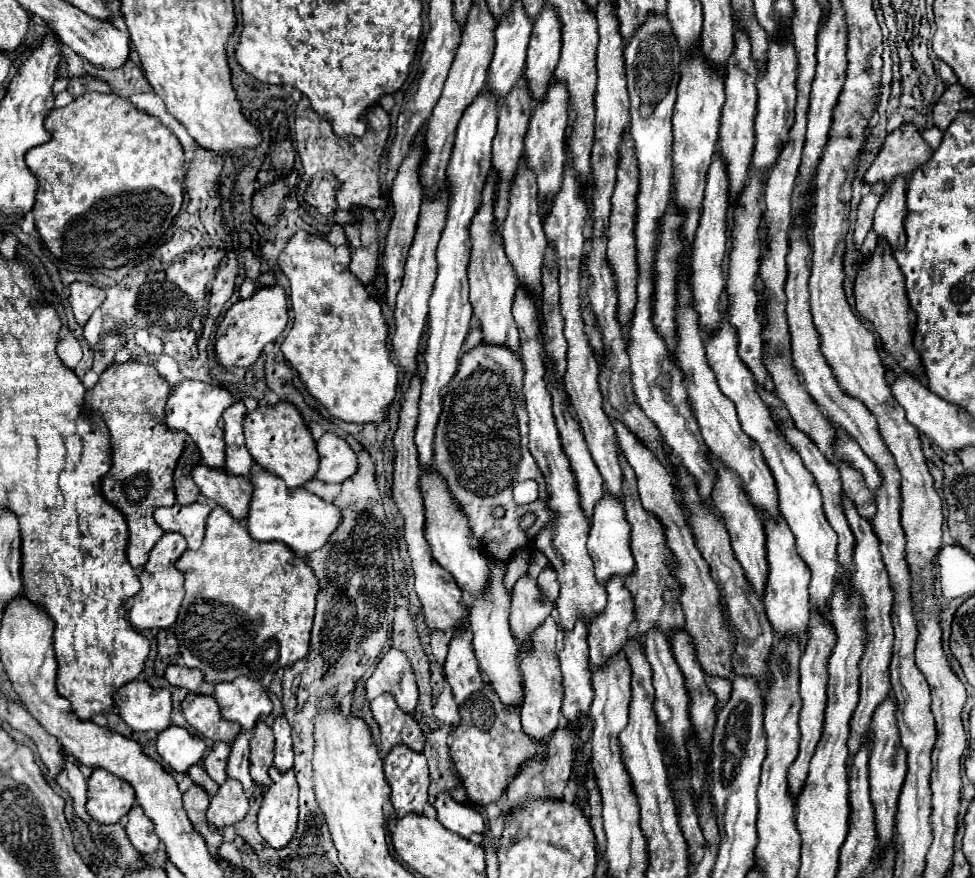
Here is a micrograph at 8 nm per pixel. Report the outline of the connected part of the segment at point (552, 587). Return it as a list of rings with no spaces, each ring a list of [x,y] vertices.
[[[546,566],[542,570],[537,578],[537,582],[540,590],[544,592],[544,596],[548,596],[550,600],[556,600],[558,598],[560,586],[558,586],[558,580],[556,580],[556,572],[550,566]]]

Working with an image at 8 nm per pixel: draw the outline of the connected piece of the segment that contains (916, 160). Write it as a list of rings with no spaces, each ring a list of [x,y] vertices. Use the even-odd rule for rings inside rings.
[[[902,124],[900,128],[896,128],[894,132],[888,132],[884,146],[880,148],[876,160],[872,162],[870,170],[864,174],[864,182],[866,184],[876,184],[876,182],[892,182],[896,176],[912,176],[912,172],[920,166],[926,164],[932,158],[932,148],[924,142],[924,138],[920,136],[920,130],[914,124]]]

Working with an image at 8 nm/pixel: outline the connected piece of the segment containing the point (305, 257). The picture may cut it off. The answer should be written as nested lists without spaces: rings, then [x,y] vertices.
[[[296,232],[296,236],[290,238],[290,242],[286,244],[286,248],[282,250],[282,254],[278,256],[278,262],[280,262],[280,268],[284,270],[284,274],[288,276],[290,280],[290,300],[292,300],[292,310],[294,310],[294,324],[290,328],[290,334],[286,336],[286,340],[282,342],[282,354],[284,358],[298,370],[300,374],[300,380],[304,382],[306,390],[310,392],[312,398],[316,398],[334,418],[340,418],[344,422],[352,422],[352,424],[378,424],[382,420],[388,418],[388,408],[392,406],[394,402],[394,396],[396,396],[396,386],[398,386],[398,366],[390,360],[390,350],[386,346],[386,340],[388,340],[388,324],[384,320],[384,314],[382,314],[382,308],[380,304],[368,294],[366,286],[350,272],[348,264],[350,264],[350,246],[344,244],[344,246],[332,246],[330,242],[318,238],[318,236],[310,236],[308,232]]]

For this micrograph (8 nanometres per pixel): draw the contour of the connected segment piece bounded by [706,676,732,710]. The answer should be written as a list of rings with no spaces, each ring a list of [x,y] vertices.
[[[706,676],[706,682],[708,682],[710,690],[716,694],[716,698],[718,698],[716,708],[720,710],[726,704],[726,700],[728,700],[728,696],[732,692],[732,682],[728,678],[714,678],[714,676]]]

